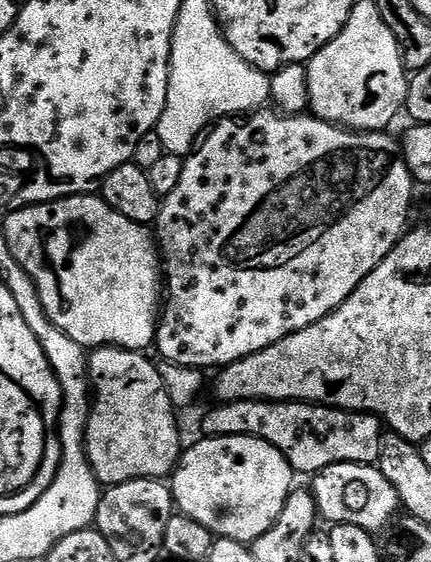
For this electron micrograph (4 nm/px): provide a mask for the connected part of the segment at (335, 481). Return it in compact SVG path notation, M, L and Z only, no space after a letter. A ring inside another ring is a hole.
M339 463L322 469L312 481L311 492L317 501L317 512L333 525L354 525L377 535L380 529L387 528L389 524L390 528L398 516L399 502L395 487L391 487L377 465Z

